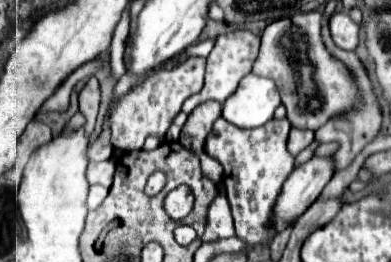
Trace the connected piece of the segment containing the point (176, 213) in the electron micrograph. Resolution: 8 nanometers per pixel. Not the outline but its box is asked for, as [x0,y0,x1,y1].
[163,185,195,221]

